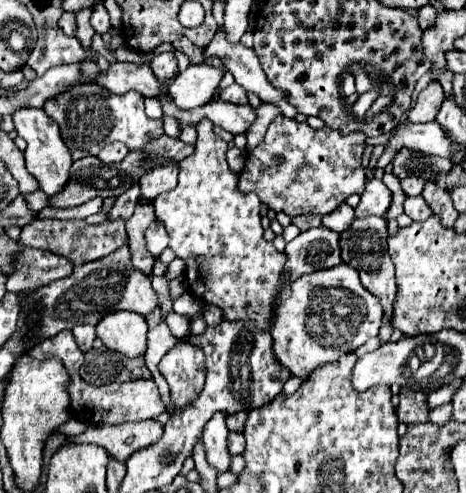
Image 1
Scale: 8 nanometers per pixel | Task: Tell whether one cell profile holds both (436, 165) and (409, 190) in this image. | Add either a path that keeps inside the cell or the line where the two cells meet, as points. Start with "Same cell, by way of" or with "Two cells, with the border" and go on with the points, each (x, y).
Two cells, with the border (401, 179), (413, 176), (423, 178), (427, 182)

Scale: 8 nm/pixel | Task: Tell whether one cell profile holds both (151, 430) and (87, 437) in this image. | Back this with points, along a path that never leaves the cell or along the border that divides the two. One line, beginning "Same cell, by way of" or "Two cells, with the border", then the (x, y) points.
Same cell, by way of (143, 430)

